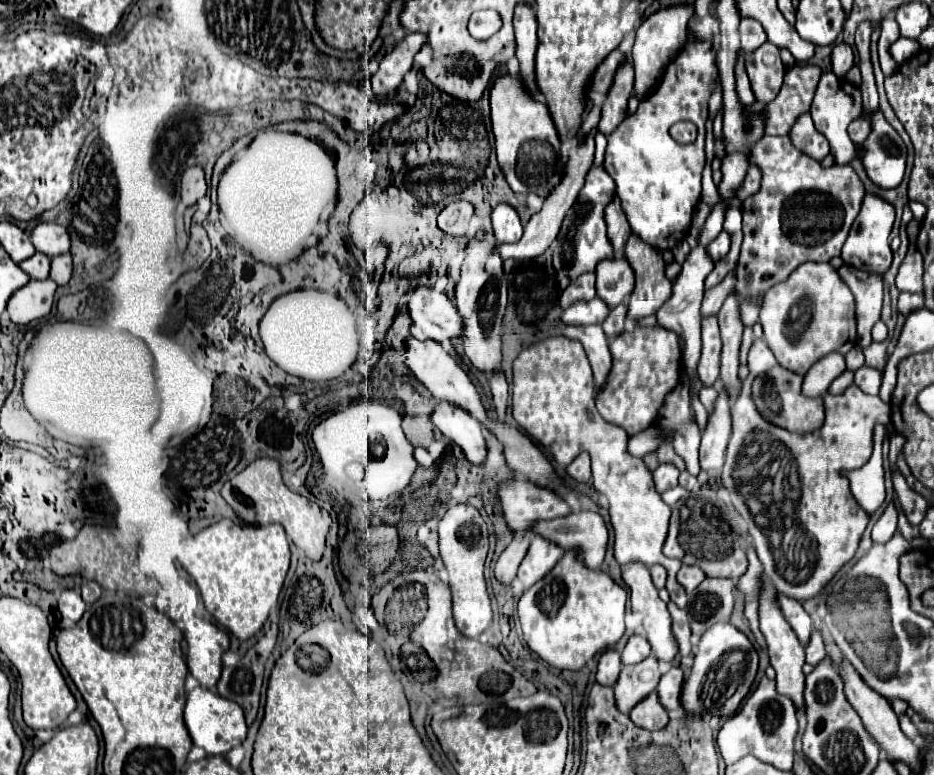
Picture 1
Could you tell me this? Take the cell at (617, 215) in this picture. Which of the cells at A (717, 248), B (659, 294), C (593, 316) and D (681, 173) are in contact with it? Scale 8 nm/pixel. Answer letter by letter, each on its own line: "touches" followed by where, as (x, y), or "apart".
A: apart
B: touches (626, 242)
C: apart
D: touches (624, 213)

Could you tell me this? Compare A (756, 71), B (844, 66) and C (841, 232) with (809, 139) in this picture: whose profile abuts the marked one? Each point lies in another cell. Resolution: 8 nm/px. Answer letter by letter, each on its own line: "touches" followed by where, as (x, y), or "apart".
A: apart
B: apart
C: touches (802, 151)

